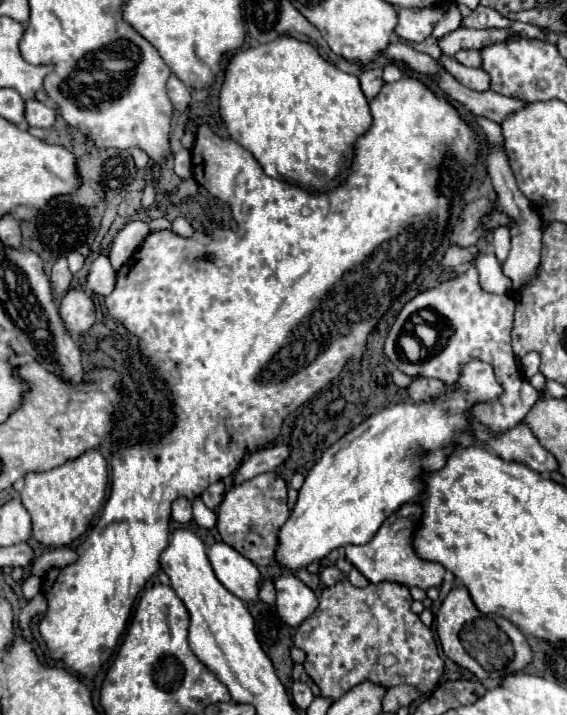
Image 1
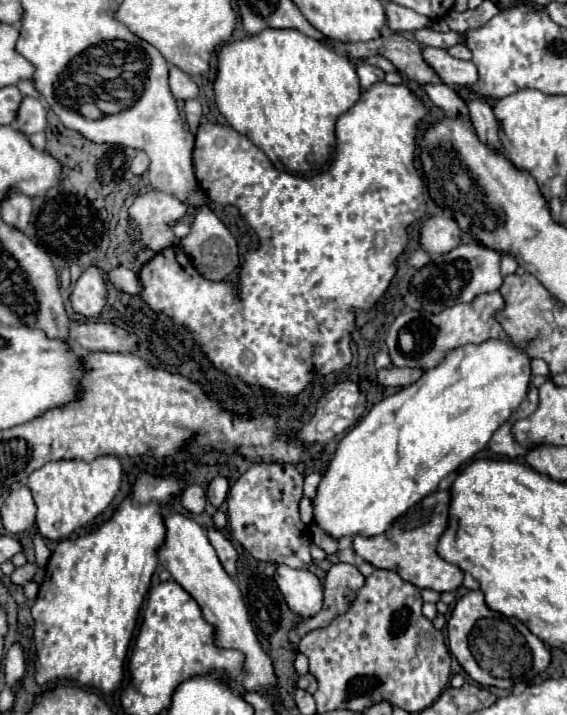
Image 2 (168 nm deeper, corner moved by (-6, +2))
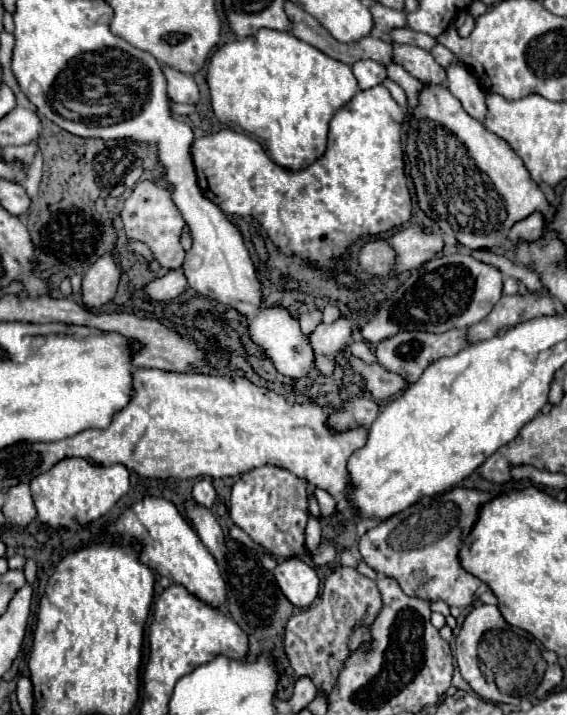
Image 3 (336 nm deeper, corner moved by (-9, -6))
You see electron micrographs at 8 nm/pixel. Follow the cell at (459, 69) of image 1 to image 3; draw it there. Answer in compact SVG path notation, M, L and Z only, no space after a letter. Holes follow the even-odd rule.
M395 44L393 62L403 66L417 80L431 82L431 84L445 84L445 68L441 68L435 62L429 50L409 44Z

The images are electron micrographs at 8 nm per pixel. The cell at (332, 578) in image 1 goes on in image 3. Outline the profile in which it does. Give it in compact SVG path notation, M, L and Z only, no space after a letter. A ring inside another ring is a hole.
M355 568L333 570L325 584L321 598L313 602L307 610L301 610L289 618L285 628L285 652L297 676L307 676L317 686L317 690L329 698L337 684L337 676L349 658L357 652L361 644L371 640L369 626L381 610L381 594L377 584Z

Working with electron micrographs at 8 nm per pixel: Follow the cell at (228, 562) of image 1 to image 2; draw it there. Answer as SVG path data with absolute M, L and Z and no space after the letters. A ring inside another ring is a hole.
M216 528L208 530L208 538L210 538L210 544L214 546L224 570L234 576L234 570L238 570L238 552L234 550L234 546L230 544L228 538L224 538L224 534Z

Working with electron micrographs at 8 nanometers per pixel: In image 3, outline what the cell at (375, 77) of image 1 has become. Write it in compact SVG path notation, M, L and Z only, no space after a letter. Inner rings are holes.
M371 58L361 60L361 62L355 62L353 64L353 74L355 74L357 84L359 84L361 90L367 90L371 86L377 86L377 84L381 84L387 78L385 66L381 66L381 62L371 60Z

